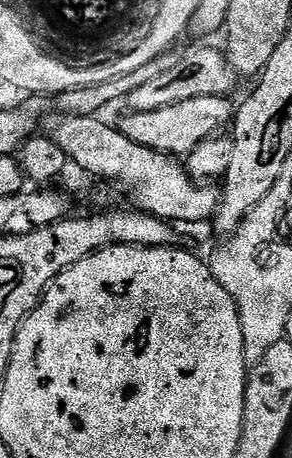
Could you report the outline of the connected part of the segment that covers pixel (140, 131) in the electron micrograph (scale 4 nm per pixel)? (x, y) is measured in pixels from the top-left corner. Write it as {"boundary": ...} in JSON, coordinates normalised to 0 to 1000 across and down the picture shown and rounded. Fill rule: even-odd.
{"boundary":[[[743,205],[740,210],[671,210],[658,218],[630,218],[616,227],[575,227],[575,236],[534,236],[534,245],[466,245],[462,249],[421,247],[411,282],[438,306],[479,314],[493,323],[545,328],[555,336],[634,341],[705,301],[729,301],[750,288],[791,273],[808,247],[805,225],[788,225],[784,212]]]}

